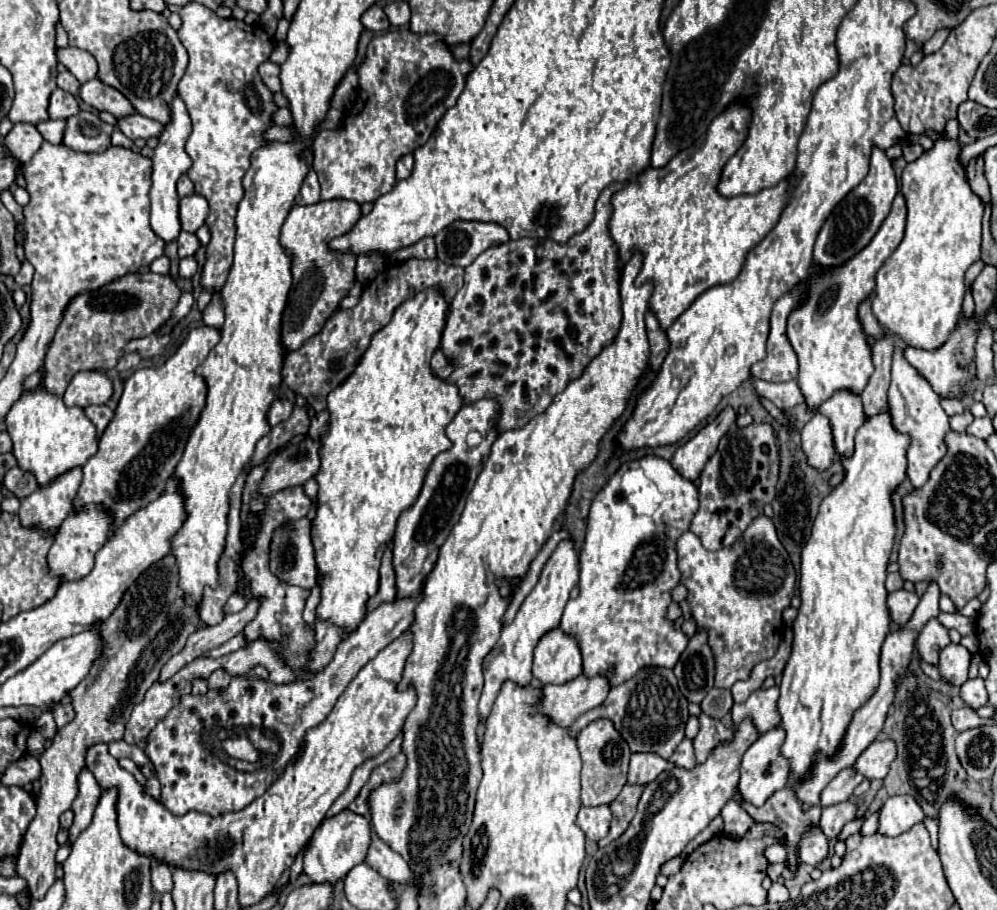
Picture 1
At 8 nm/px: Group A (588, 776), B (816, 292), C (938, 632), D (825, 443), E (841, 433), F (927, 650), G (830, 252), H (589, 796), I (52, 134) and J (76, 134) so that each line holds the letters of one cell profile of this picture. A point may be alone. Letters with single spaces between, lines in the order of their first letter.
A H
B
C F
D
E
G
I
J

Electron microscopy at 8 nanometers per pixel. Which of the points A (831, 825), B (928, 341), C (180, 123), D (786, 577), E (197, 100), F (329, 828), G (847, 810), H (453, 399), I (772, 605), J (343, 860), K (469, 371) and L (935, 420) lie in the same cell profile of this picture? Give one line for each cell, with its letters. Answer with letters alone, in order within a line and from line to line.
A G
B
C
D I
E
F J
H
K
L

